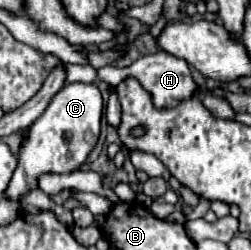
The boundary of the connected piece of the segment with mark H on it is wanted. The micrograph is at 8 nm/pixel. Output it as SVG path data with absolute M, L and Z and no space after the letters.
M156 52L150 56L142 56L138 58L132 66L128 68L114 68L114 66L104 66L98 70L98 80L116 86L120 76L136 76L140 80L140 84L152 94L152 100L158 108L166 108L166 106L176 106L180 100L186 100L190 96L202 96L204 92L198 90L198 86L194 84L192 76L190 76L190 66L186 60L182 58L174 58L172 54L166 52Z

